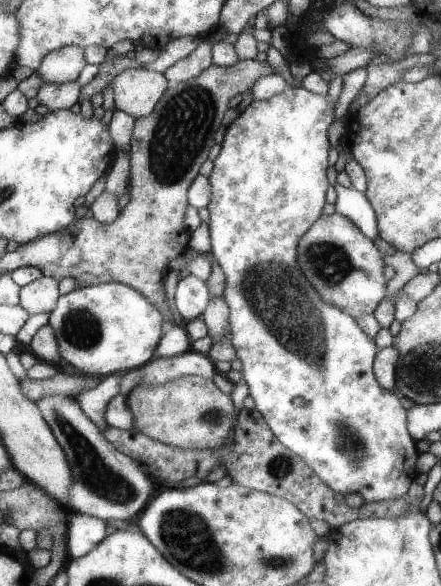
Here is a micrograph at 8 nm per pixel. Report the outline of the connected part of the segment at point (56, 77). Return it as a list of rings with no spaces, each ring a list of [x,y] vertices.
[[[68,45],[46,54],[37,70],[44,83],[67,83],[76,81],[87,64],[84,48]]]

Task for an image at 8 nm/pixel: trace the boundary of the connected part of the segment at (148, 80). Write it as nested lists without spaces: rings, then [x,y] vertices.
[[[124,69],[109,84],[114,93],[115,107],[135,119],[153,112],[164,96],[164,73],[148,69]]]

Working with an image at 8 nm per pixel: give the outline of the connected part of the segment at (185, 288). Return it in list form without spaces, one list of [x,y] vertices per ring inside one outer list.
[[[192,274],[180,279],[174,294],[174,304],[185,323],[201,317],[211,299],[206,281]]]

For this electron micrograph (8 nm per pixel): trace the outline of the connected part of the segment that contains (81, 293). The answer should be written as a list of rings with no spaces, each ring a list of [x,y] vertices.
[[[107,282],[89,287],[76,287],[66,295],[60,295],[49,312],[48,324],[54,329],[62,360],[84,375],[105,378],[125,374],[140,368],[156,356],[158,341],[162,338],[162,313],[134,287],[122,283]]]

